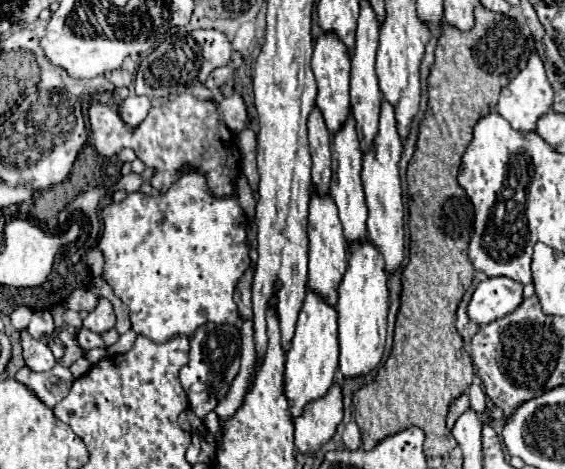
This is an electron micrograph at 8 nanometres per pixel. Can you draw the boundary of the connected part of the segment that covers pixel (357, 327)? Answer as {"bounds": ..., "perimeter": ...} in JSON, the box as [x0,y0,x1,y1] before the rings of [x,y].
{"bounds":[339,240,389,380],"perimeter":[[[367,240],[349,246],[349,266],[339,284],[339,376],[343,380],[367,376],[375,370],[385,350],[385,328],[389,310],[387,274],[383,270],[383,256]]]}

